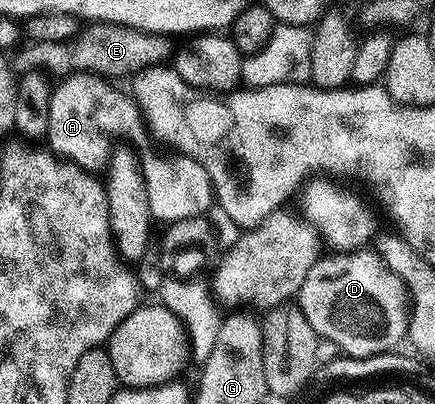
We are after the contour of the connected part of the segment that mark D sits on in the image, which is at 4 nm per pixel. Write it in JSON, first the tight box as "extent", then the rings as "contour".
{"extent":[297,251,407,357],"contour":[[[335,251],[320,256],[309,275],[305,275],[305,283],[301,283],[297,304],[316,335],[333,340],[349,357],[386,353],[407,337],[407,286],[374,251]]]}

